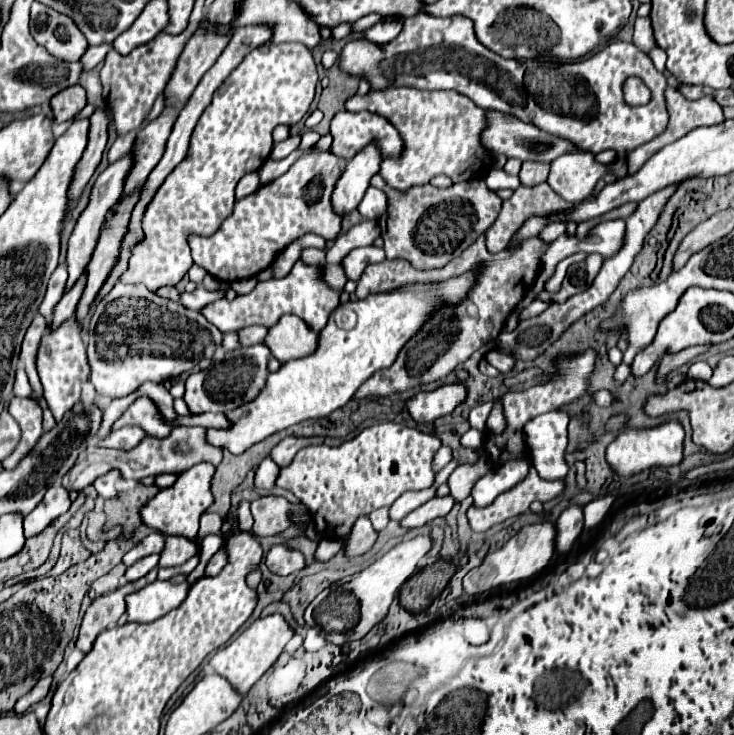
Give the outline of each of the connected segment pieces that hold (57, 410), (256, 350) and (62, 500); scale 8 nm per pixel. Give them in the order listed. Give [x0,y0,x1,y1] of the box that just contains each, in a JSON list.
[[36,319,90,421],[184,343,272,415],[24,485,70,539]]

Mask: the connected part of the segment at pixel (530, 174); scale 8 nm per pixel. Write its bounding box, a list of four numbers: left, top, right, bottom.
[520,161,548,185]

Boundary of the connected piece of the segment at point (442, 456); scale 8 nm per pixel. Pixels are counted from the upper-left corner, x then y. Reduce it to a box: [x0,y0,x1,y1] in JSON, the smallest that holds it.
[432,447,452,473]

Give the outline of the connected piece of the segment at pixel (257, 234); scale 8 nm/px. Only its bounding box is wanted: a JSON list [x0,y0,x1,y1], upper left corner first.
[190,151,346,283]

